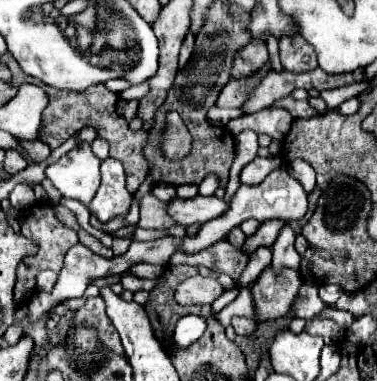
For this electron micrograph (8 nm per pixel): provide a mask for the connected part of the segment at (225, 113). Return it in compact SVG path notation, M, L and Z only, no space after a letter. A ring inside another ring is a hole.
M217 106L212 107L212 109L210 109L207 113L207 117L210 123L212 123L213 125L222 126L226 126L230 120L242 115L244 115L244 111L242 111L240 108L225 109L219 108Z

